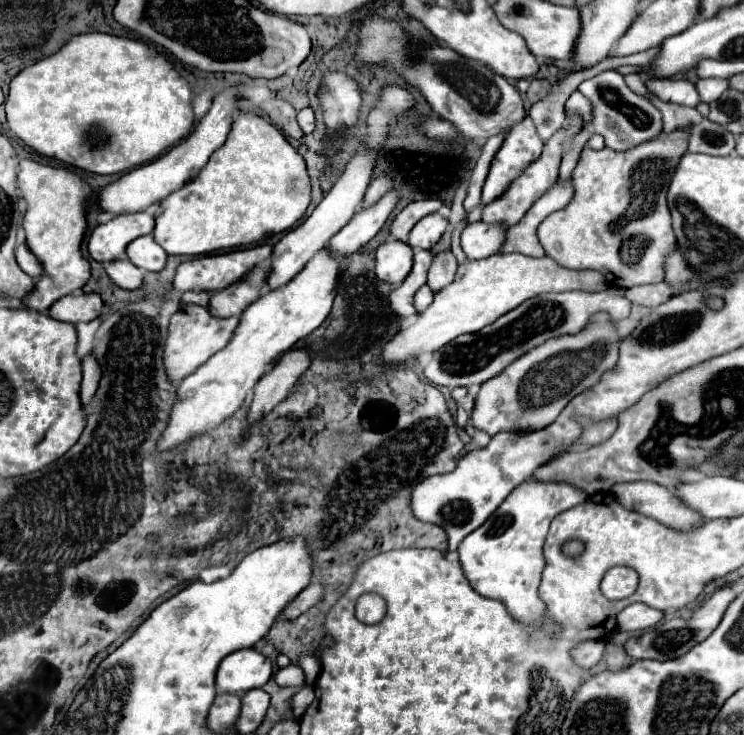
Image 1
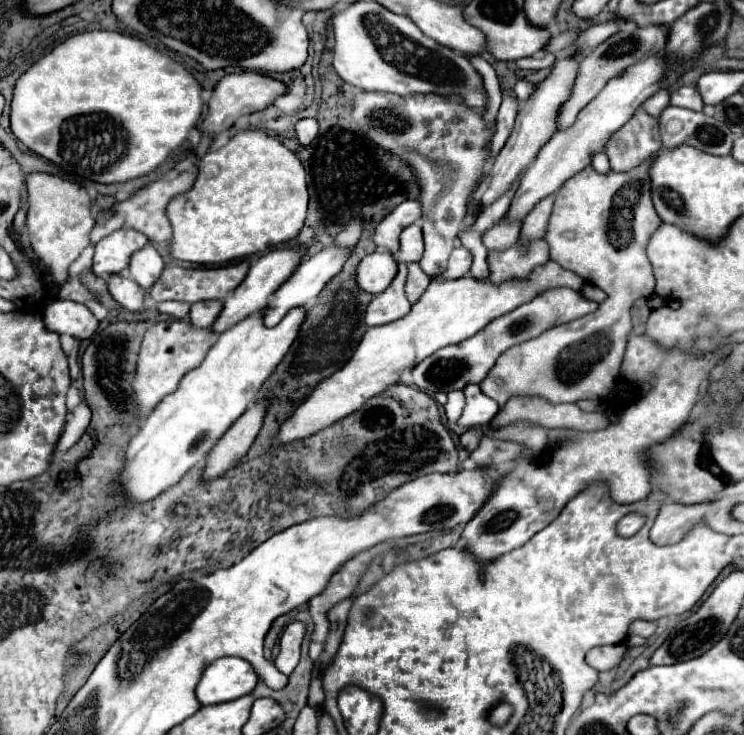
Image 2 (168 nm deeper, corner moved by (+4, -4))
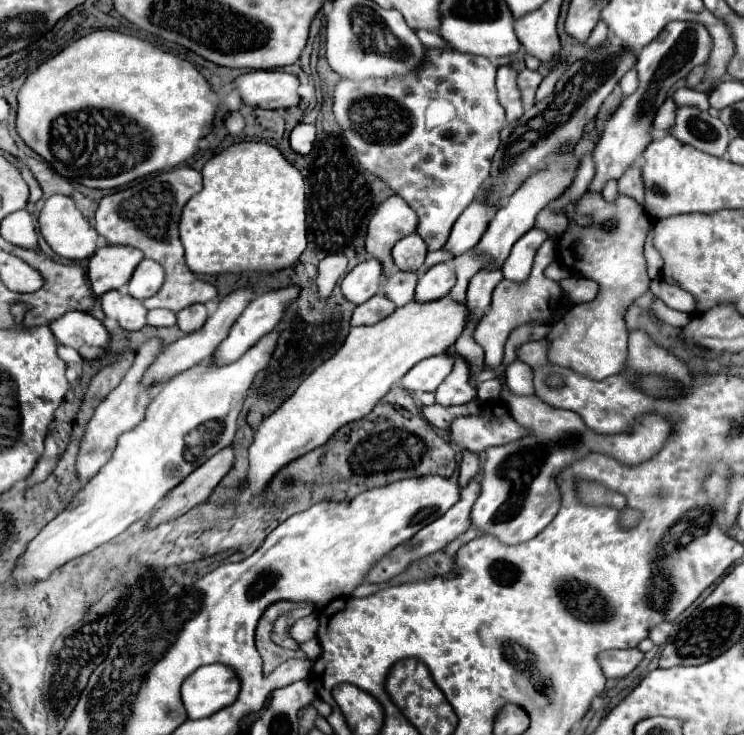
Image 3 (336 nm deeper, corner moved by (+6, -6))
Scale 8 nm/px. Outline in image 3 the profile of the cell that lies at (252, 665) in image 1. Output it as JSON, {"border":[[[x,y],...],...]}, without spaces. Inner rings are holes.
{"border":[[[224,663],[204,665],[182,683],[182,701],[188,719],[210,717],[226,705],[232,705],[238,693],[240,679],[236,671]]]}

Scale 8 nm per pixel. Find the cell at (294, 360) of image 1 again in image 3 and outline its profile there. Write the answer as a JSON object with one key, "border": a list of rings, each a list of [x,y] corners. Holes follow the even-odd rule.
{"border":[[[232,447],[222,449],[220,453],[216,453],[216,457],[210,457],[204,465],[200,465],[200,469],[196,469],[190,477],[186,477],[184,483],[172,489],[168,501],[154,511],[148,525],[154,527],[162,521],[176,519],[186,511],[190,511],[194,505],[204,503],[214,491],[214,487],[228,475],[228,471],[234,465],[234,459],[236,455],[232,453]]]}

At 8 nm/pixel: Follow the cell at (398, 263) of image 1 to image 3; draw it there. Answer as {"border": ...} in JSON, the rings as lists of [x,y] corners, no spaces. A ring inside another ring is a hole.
{"border":[[[368,259],[368,261],[362,261],[360,265],[356,265],[342,279],[340,287],[348,301],[352,301],[354,305],[360,305],[380,291],[380,283],[382,283],[380,261]]]}

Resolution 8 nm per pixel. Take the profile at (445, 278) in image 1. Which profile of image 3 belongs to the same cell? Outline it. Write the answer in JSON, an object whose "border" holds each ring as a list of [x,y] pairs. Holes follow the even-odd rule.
{"border":[[[456,49],[454,51],[426,51],[426,55],[428,55],[428,59],[424,61],[424,65],[418,71],[408,73],[406,77],[398,77],[398,79],[390,79],[390,81],[384,81],[384,79],[366,79],[366,81],[342,79],[334,91],[334,117],[340,123],[348,145],[356,149],[358,161],[368,171],[372,171],[376,177],[386,181],[392,187],[392,191],[396,195],[400,195],[416,211],[416,215],[418,215],[416,233],[426,241],[428,251],[438,251],[444,247],[444,241],[448,241],[448,233],[452,231],[452,225],[458,219],[458,215],[472,203],[472,199],[478,195],[484,181],[488,179],[492,157],[500,145],[500,129],[504,127],[504,109],[496,99],[496,71],[498,71],[498,67],[494,61],[490,61],[486,57],[474,57],[468,53],[460,53]]]}

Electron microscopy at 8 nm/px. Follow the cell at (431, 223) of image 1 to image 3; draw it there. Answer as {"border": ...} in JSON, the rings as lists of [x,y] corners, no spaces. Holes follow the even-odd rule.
{"border":[[[412,233],[398,241],[398,245],[392,249],[392,257],[394,257],[394,263],[398,265],[398,269],[418,271],[426,257],[426,243],[422,241],[420,235]]]}

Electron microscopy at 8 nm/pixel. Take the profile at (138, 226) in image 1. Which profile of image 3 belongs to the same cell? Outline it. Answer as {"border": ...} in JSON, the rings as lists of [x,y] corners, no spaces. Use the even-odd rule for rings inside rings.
{"border":[[[104,245],[100,247],[88,263],[88,277],[92,291],[96,295],[104,295],[108,289],[120,289],[126,285],[136,269],[136,265],[144,259],[140,249],[132,249],[130,245]]]}

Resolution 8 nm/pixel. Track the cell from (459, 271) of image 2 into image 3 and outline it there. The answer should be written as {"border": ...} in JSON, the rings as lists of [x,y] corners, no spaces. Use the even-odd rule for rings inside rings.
{"border":[[[438,263],[430,267],[420,279],[416,287],[416,301],[434,301],[450,293],[456,285],[456,273],[450,263]]]}

